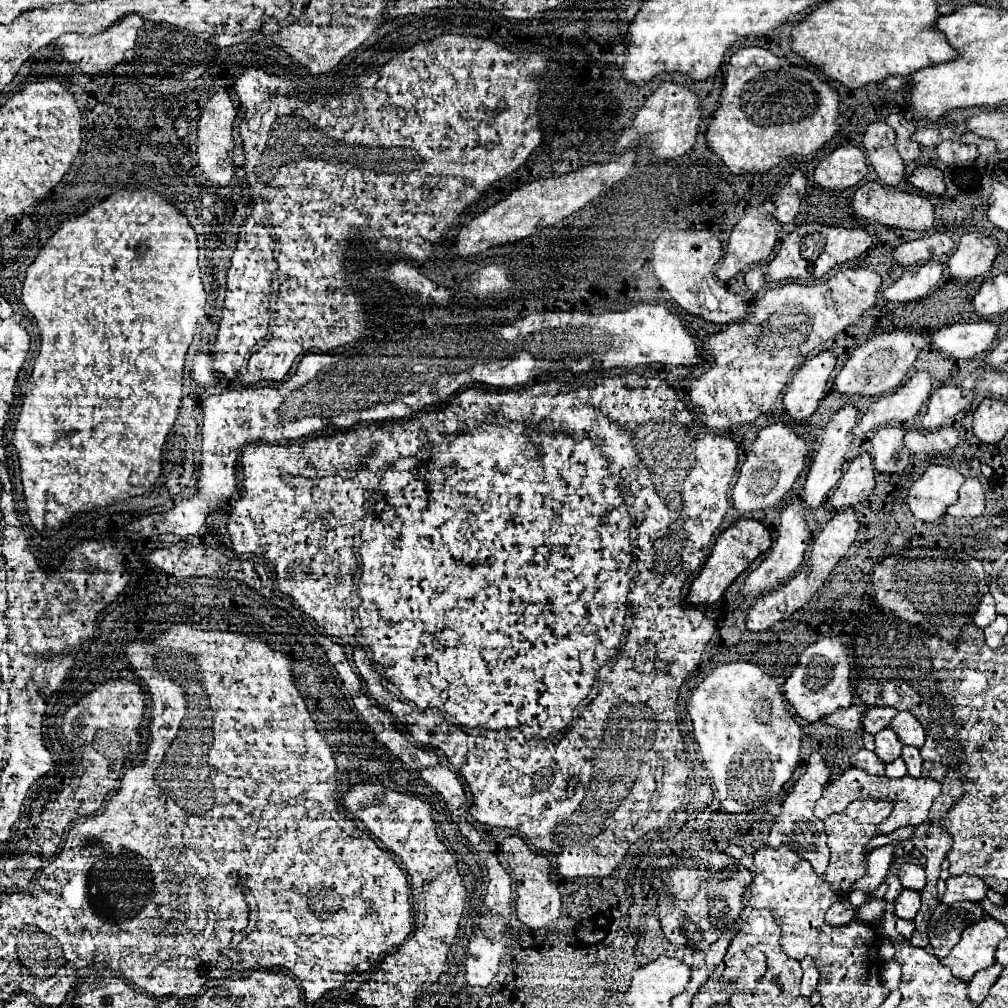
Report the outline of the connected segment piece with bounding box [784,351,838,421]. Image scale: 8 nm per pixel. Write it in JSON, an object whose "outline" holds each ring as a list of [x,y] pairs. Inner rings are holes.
{"outline":[[[822,351],[798,369],[784,393],[784,409],[790,419],[804,421],[818,409],[832,371],[836,369],[836,359],[838,355],[834,351]]]}

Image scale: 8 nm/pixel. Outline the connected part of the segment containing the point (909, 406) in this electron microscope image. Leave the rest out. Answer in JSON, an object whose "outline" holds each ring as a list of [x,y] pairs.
{"outline":[[[926,371],[914,373],[896,393],[880,397],[874,401],[866,415],[860,419],[860,423],[854,427],[854,437],[864,437],[868,431],[876,429],[878,425],[892,425],[892,423],[904,423],[906,413],[908,421],[914,419],[922,407],[922,403],[930,397],[934,385],[934,377]]]}

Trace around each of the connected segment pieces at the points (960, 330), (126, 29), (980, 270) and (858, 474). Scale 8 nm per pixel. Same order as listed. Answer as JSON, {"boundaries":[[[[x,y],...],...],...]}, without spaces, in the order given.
{"boundaries":[[[[994,321],[954,323],[932,335],[932,347],[954,359],[972,359],[988,351],[998,337],[1000,333]]],[[[130,15],[130,17],[124,17],[118,25],[112,25],[110,29],[106,29],[104,33],[100,35],[92,35],[92,37],[84,37],[84,35],[78,35],[78,33],[64,33],[62,37],[58,37],[54,41],[54,47],[64,53],[64,61],[72,63],[78,67],[80,73],[84,75],[98,75],[98,73],[106,73],[110,71],[114,65],[122,63],[126,59],[126,55],[134,49],[136,45],[136,35],[138,35],[138,29],[142,25],[142,19],[138,15]]],[[[966,233],[962,235],[956,251],[950,255],[946,271],[954,279],[982,277],[992,269],[998,253],[1000,245],[994,237],[982,233]]],[[[862,453],[850,463],[848,471],[840,479],[838,489],[830,497],[830,503],[834,509],[852,507],[852,505],[864,501],[872,493],[872,489],[874,489],[872,457],[870,457],[870,453]]]]}

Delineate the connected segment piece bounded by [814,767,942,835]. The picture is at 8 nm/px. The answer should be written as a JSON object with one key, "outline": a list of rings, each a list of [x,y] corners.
{"outline":[[[850,767],[848,771],[844,771],[840,777],[836,777],[834,781],[828,783],[828,787],[824,789],[822,797],[816,803],[814,815],[818,819],[826,819],[832,813],[836,813],[836,807],[848,807],[852,801],[858,799],[888,799],[894,801],[894,809],[888,817],[888,821],[882,821],[878,827],[878,835],[888,835],[900,827],[908,827],[908,825],[920,825],[930,811],[930,805],[934,803],[934,799],[940,795],[940,783],[934,779],[914,779],[914,777],[900,777],[900,779],[888,779],[888,777],[874,777],[864,773],[862,769]]]}

